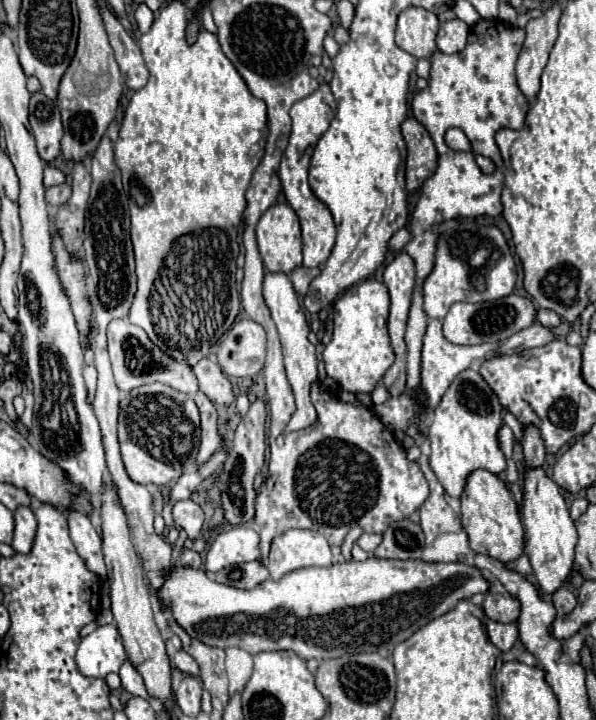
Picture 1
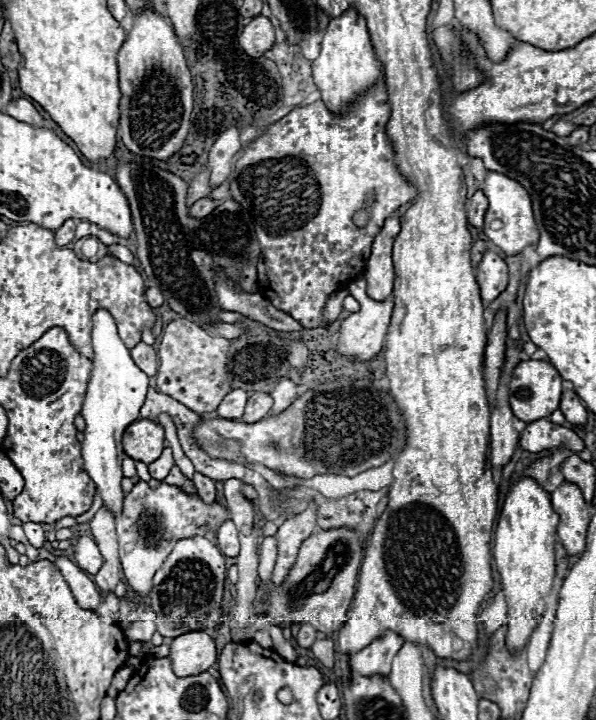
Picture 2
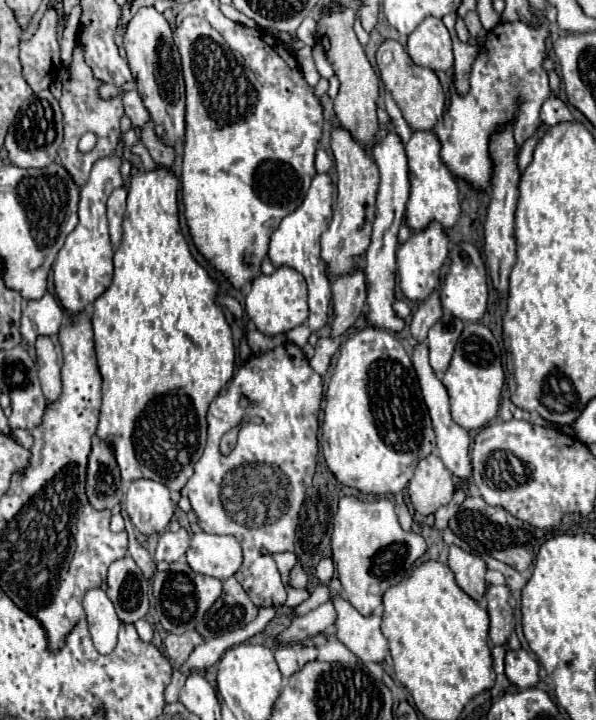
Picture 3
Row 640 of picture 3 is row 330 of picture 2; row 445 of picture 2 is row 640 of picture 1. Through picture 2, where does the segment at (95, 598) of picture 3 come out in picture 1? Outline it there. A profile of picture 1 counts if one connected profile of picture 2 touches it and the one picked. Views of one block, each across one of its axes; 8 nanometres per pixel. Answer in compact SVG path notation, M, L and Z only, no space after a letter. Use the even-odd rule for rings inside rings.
M114 624L98 626L92 634L82 638L76 652L78 670L92 678L104 678L110 672L118 672L126 658L122 638Z

